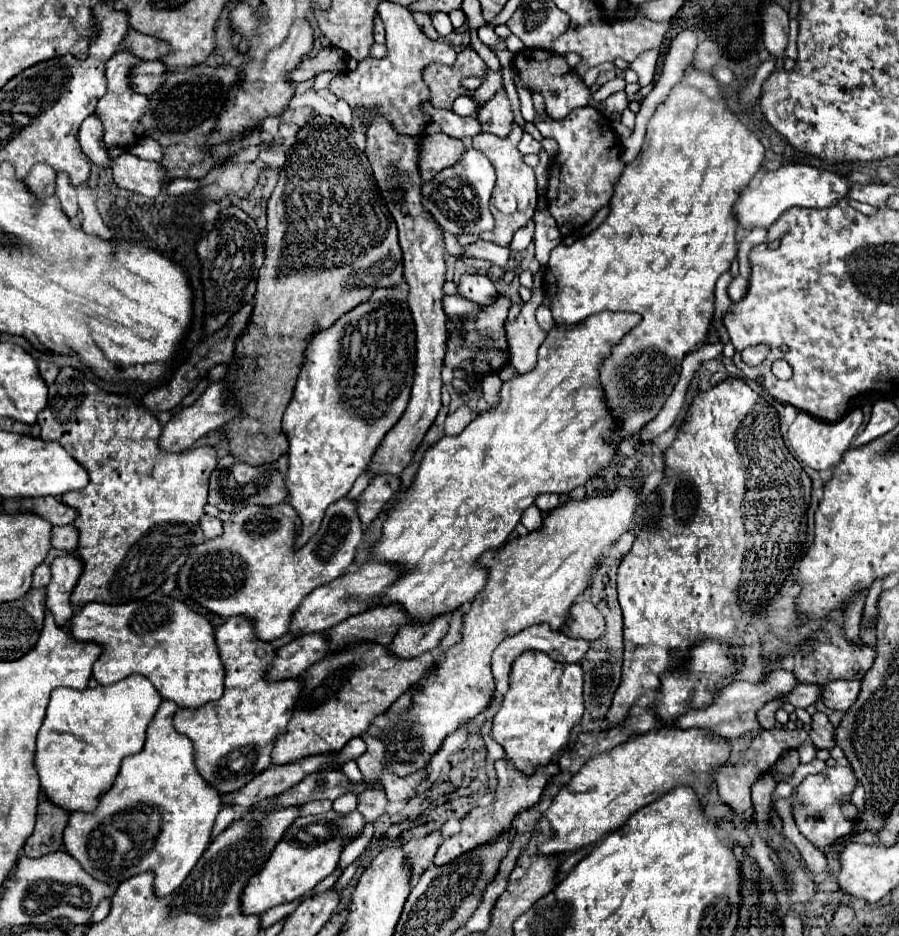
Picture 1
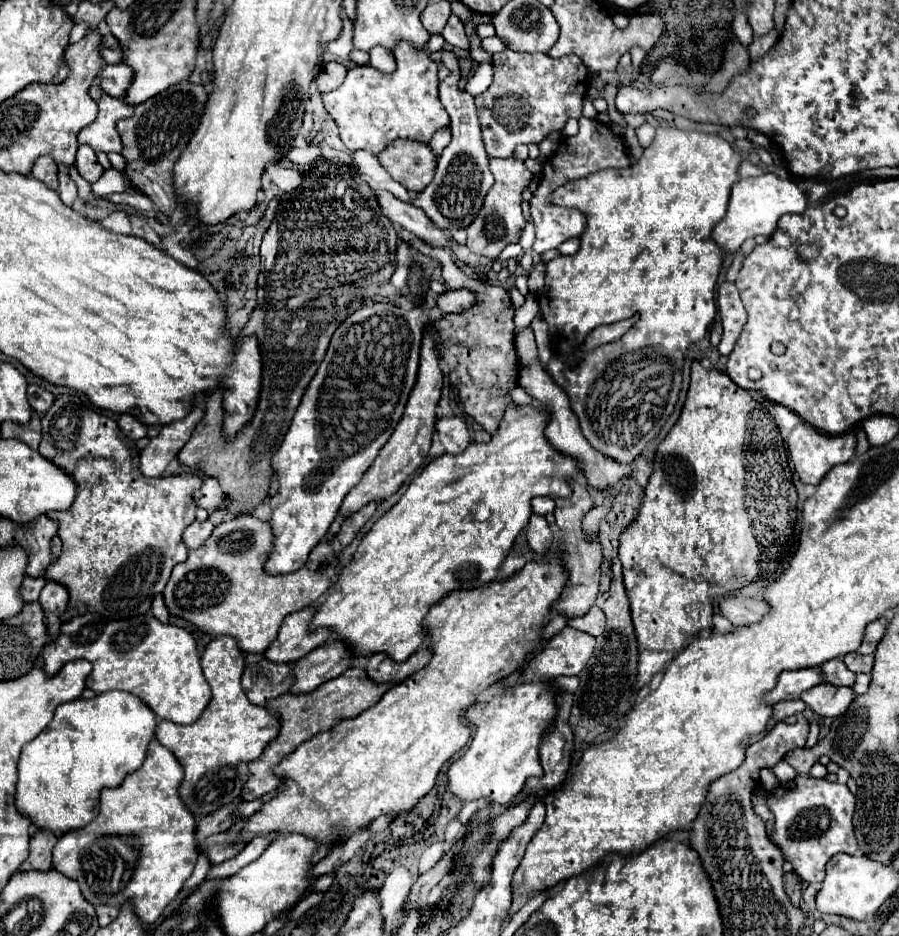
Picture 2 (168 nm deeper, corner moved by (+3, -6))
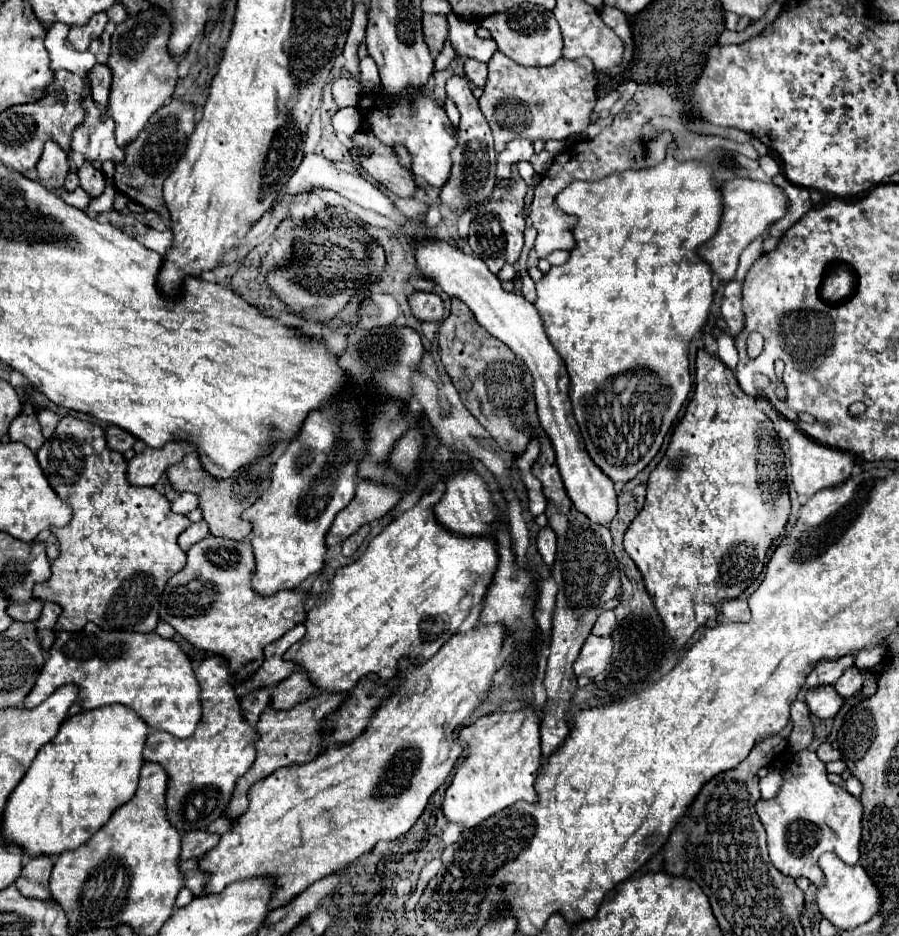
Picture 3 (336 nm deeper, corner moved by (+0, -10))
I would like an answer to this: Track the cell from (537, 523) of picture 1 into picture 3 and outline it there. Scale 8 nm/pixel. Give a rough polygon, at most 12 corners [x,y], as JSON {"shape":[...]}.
{"shape":[[541,529],[537,549],[547,565],[553,565],[555,531]]}

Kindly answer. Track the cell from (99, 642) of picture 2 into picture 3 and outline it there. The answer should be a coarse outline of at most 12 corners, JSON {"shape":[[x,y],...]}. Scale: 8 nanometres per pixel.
{"shape":[[57,633],[25,709],[75,685],[187,739],[191,661],[157,633]]}

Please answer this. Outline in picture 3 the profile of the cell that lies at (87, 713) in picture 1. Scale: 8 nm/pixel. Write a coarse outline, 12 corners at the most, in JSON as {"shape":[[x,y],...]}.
{"shape":[[67,719],[9,795],[3,841],[83,845],[135,795],[149,727]]}

